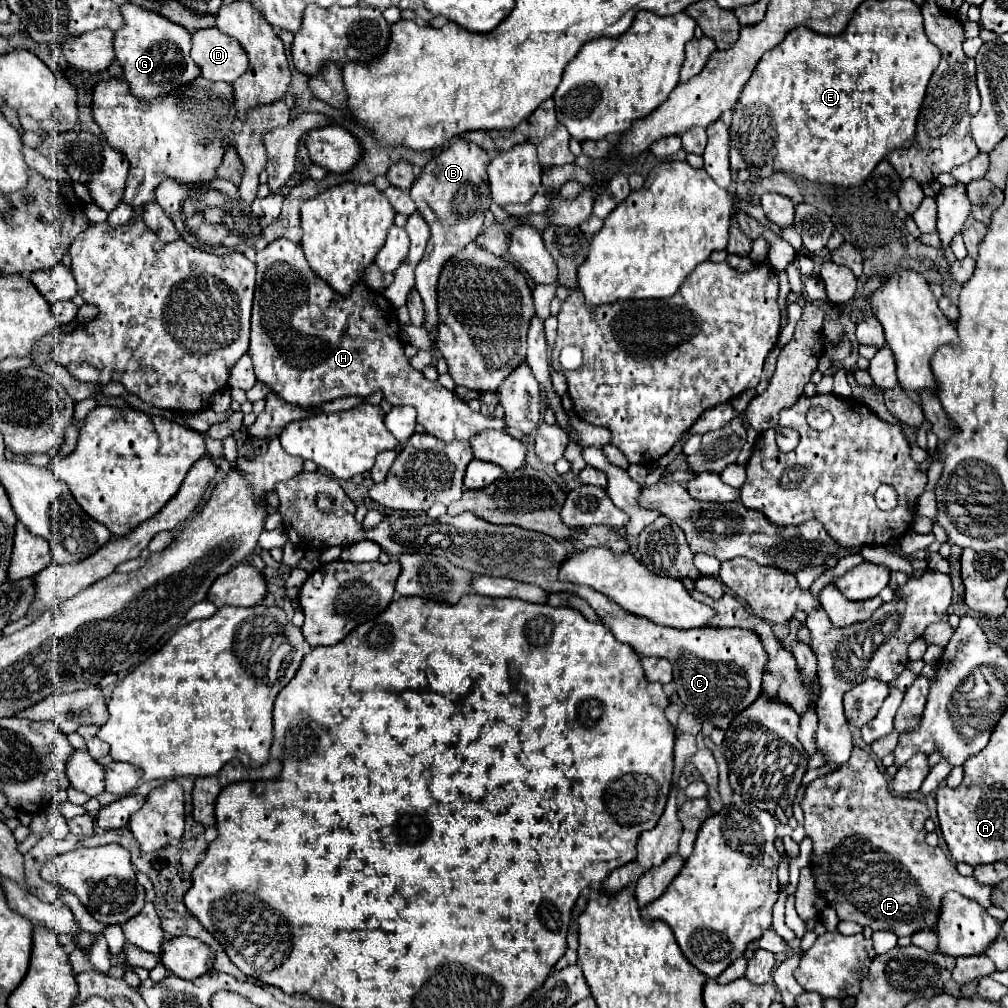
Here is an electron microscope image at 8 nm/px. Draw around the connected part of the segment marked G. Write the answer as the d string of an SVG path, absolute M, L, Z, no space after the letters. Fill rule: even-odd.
M134 3L120 5L120 11L124 25L114 33L114 51L124 69L124 79L136 97L152 101L156 95L180 91L180 87L200 75L200 69L190 57L190 33L182 25Z

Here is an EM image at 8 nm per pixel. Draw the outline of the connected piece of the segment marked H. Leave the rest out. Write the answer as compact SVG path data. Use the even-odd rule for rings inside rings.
M276 239L266 249L258 251L258 285L252 309L252 335L248 355L252 357L258 381L262 381L270 391L280 395L284 401L298 407L314 407L338 397L366 397L374 391L382 391L384 399L392 405L412 405L418 413L418 423L424 425L426 433L442 441L470 441L474 435L486 429L504 429L504 421L498 417L484 417L474 413L466 403L462 403L452 391L442 387L438 381L428 381L420 371L416 371L408 357L404 355L404 343L400 341L400 323L396 317L396 307L388 299L358 281L350 295L336 293L324 279L320 279L308 265L302 245L288 239ZM304 311L304 327L292 329L298 315Z

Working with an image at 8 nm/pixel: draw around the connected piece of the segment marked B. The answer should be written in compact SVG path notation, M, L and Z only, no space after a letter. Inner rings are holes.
M454 139L450 147L446 147L438 157L430 159L422 173L416 177L410 197L418 207L418 213L430 227L430 239L416 267L416 289L424 301L424 323L422 327L432 331L438 327L438 307L436 307L436 279L440 275L440 267L448 261L448 257L456 255L462 247L472 243L482 229L484 215L492 203L488 173L486 167L490 163L488 153L468 139Z

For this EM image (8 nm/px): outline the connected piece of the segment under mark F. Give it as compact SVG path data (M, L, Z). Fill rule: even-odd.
M854 749L848 763L840 771L818 777L812 781L800 803L804 811L804 829L812 839L812 869L816 887L822 899L836 911L840 921L854 921L876 929L890 929L898 937L912 935L918 929L936 927L940 913L940 899L946 891L958 891L968 899L978 901L982 907L990 907L992 887L976 883L974 877L964 877L956 871L956 865L944 855L940 847L930 847L924 837L924 821L928 819L928 807L916 799L892 795L886 789L886 777L876 767L876 761L862 749Z

